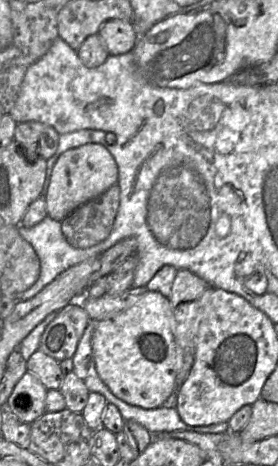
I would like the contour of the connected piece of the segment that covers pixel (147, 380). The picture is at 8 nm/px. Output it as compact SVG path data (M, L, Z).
M147 290L129 308L94 321L91 345L96 371L118 399L143 409L176 408L176 377L182 367L182 348L174 337L169 298Z

